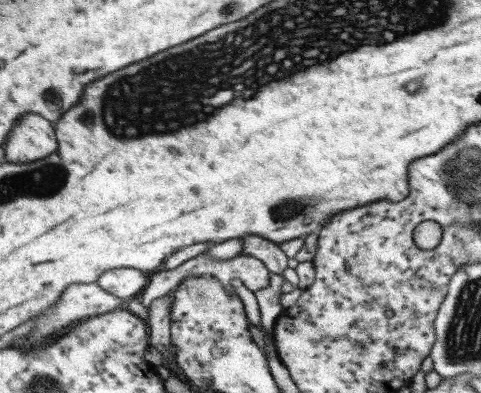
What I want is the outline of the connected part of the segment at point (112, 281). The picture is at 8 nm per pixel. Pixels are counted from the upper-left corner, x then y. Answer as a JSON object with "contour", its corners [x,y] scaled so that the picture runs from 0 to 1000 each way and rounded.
{"contour":[[[243,679],[216,690],[198,718],[218,746],[254,763],[297,738],[308,720],[308,697],[274,679]]]}

